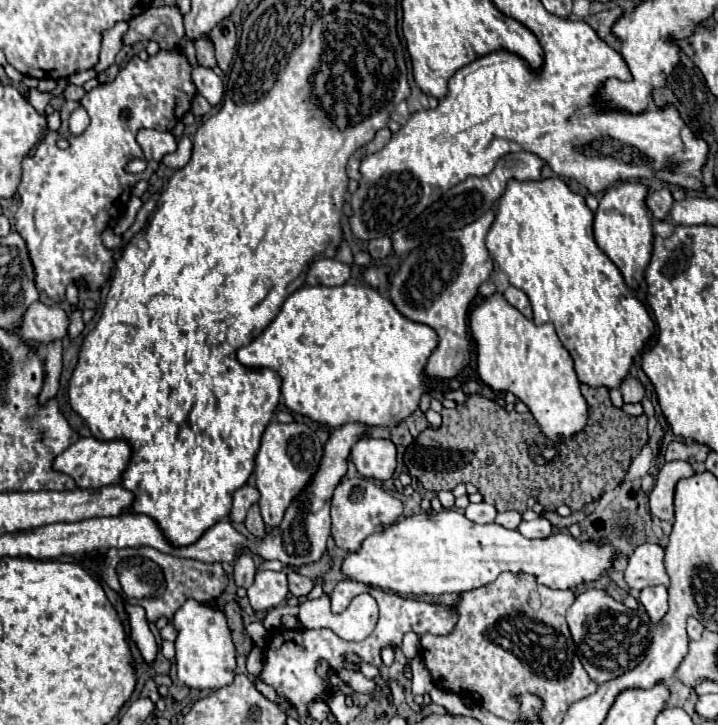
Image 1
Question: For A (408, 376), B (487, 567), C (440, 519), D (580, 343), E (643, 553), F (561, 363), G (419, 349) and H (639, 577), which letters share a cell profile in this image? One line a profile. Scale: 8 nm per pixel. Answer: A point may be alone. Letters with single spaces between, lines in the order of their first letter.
A G
B C
D
E H
F

